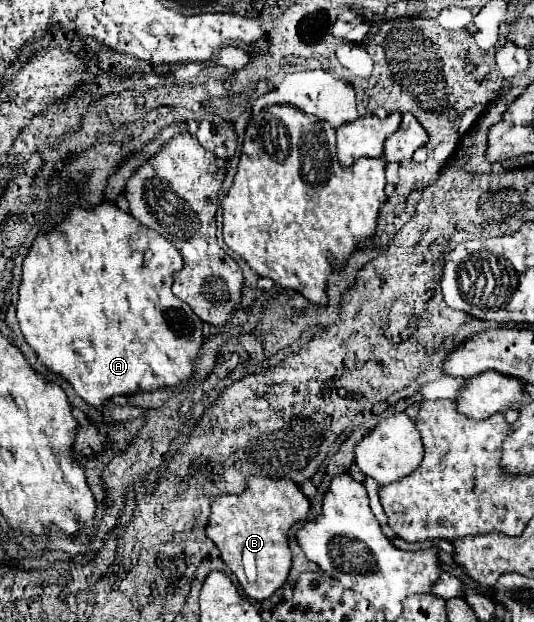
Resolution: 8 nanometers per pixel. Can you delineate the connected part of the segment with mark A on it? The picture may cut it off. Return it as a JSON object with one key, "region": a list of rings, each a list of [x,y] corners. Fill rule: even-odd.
{"region":[[[102,200],[94,208],[84,208],[84,206],[72,206],[66,214],[66,218],[52,228],[50,232],[40,232],[24,262],[22,262],[22,282],[20,282],[20,298],[18,298],[18,320],[20,320],[20,330],[26,338],[26,342],[34,348],[38,354],[38,360],[44,362],[52,372],[60,374],[64,380],[68,380],[76,394],[92,404],[94,408],[102,408],[102,404],[116,396],[116,394],[132,394],[136,390],[158,390],[162,386],[176,386],[178,382],[186,380],[192,374],[192,360],[198,358],[198,352],[204,342],[202,334],[202,320],[182,302],[172,294],[172,274],[174,270],[182,268],[182,254],[174,248],[172,242],[168,242],[164,236],[160,236],[156,230],[146,228],[140,224],[132,214],[122,212],[114,202]]]}

